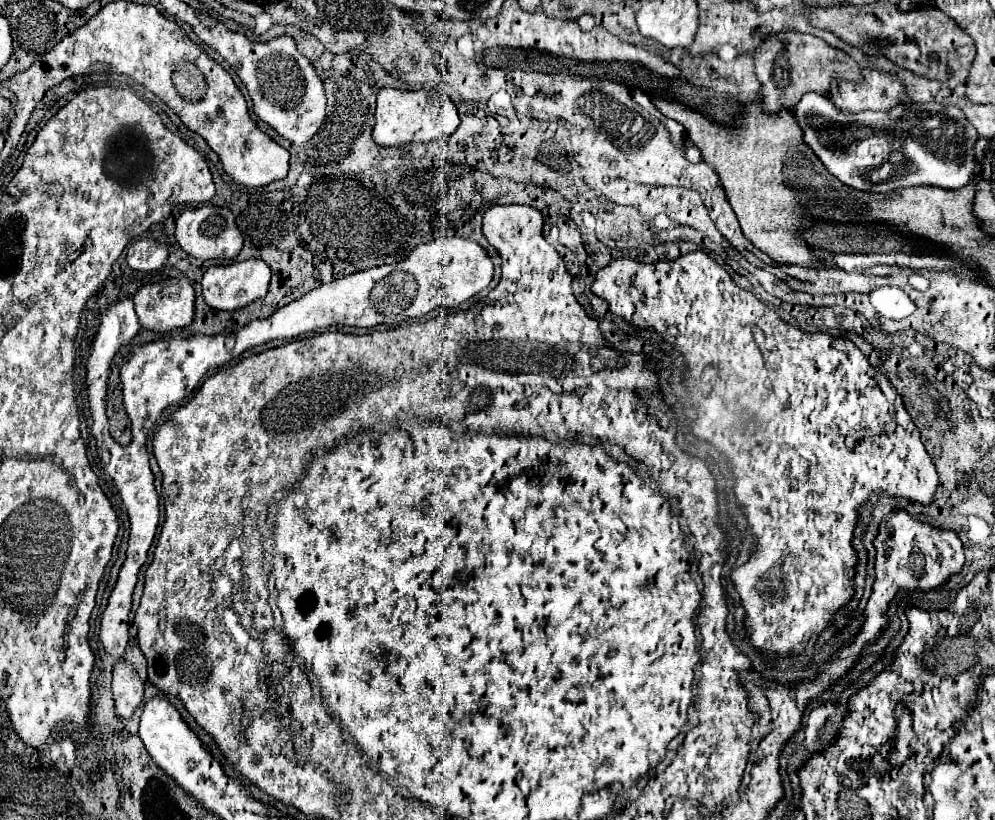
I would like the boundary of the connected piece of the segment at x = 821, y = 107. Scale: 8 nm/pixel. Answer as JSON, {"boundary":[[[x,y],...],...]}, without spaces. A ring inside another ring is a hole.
{"boundary":[[[804,93],[794,107],[794,117],[804,133],[804,143],[816,153],[824,167],[844,185],[870,193],[888,193],[892,189],[934,185],[942,189],[960,189],[974,181],[978,153],[974,149],[978,131],[956,107],[942,107],[940,103],[910,103],[898,105],[892,113],[844,113],[820,93]]]}

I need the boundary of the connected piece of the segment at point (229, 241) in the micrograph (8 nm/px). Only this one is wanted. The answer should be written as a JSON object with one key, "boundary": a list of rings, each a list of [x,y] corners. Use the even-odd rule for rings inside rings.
{"boundary":[[[204,205],[196,209],[184,209],[176,219],[176,241],[178,245],[196,259],[234,259],[242,249],[242,233],[236,227],[236,219],[230,209]]]}

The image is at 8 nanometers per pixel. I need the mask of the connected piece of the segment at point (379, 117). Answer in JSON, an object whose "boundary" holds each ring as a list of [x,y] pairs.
{"boundary":[[[384,87],[378,91],[378,107],[376,107],[376,125],[374,125],[374,141],[378,145],[406,145],[410,141],[432,141],[442,135],[452,135],[460,125],[458,111],[454,101],[440,91],[402,91],[394,87]]]}

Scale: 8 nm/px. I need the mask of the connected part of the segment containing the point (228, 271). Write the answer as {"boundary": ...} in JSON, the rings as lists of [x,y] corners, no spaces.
{"boundary":[[[246,259],[246,261],[226,263],[226,265],[210,265],[202,277],[202,295],[212,309],[236,311],[268,293],[270,275],[272,271],[262,259]]]}

